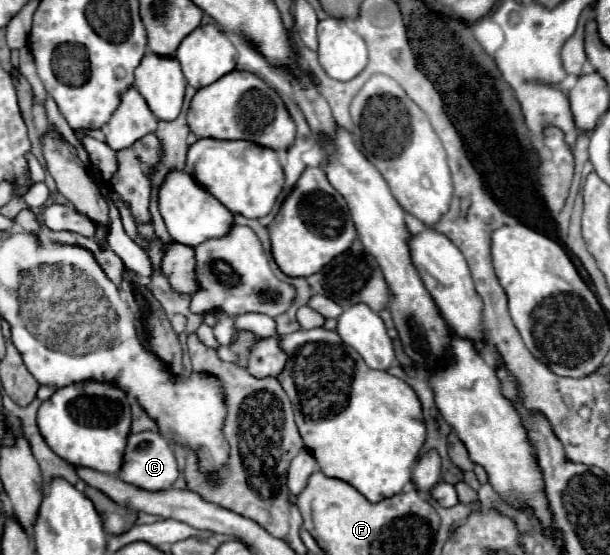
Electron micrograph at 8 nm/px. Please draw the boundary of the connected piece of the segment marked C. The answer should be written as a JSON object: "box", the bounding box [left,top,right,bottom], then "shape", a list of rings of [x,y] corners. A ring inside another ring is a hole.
{"box":[119,431,179,491],"shape":[[[143,431],[143,433],[133,433],[129,435],[127,449],[125,449],[125,461],[119,471],[119,477],[135,487],[149,489],[149,491],[161,491],[167,489],[175,483],[179,477],[179,467],[175,461],[175,453],[169,445],[169,441],[155,431]]]}

